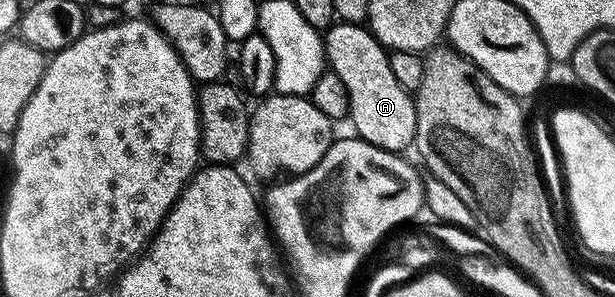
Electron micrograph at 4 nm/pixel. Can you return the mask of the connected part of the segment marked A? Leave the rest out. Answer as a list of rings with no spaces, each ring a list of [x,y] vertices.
[[[336,22],[327,29],[324,36],[324,51],[331,71],[344,83],[348,92],[350,105],[350,124],[356,127],[355,135],[379,148],[397,154],[403,153],[403,148],[411,149],[416,138],[416,102],[413,93],[403,88],[394,78],[394,70],[388,65],[388,52],[379,43],[367,27],[359,24]]]

